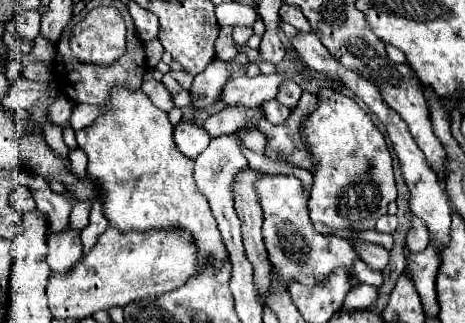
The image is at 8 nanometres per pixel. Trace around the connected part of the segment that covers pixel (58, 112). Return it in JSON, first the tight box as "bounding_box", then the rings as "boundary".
{"bounding_box":[49,95,73,127],"boundary":[[[60,95],[49,108],[49,116],[53,123],[62,127],[70,127],[69,118],[73,103],[65,96]]]}

